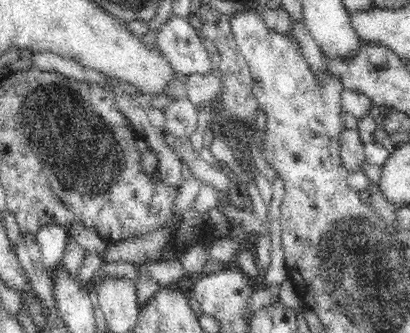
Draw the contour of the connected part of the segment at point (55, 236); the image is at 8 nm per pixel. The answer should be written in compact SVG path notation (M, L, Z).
M52 224L42 226L35 238L41 253L41 265L48 271L56 270L62 263L70 235L64 228Z

